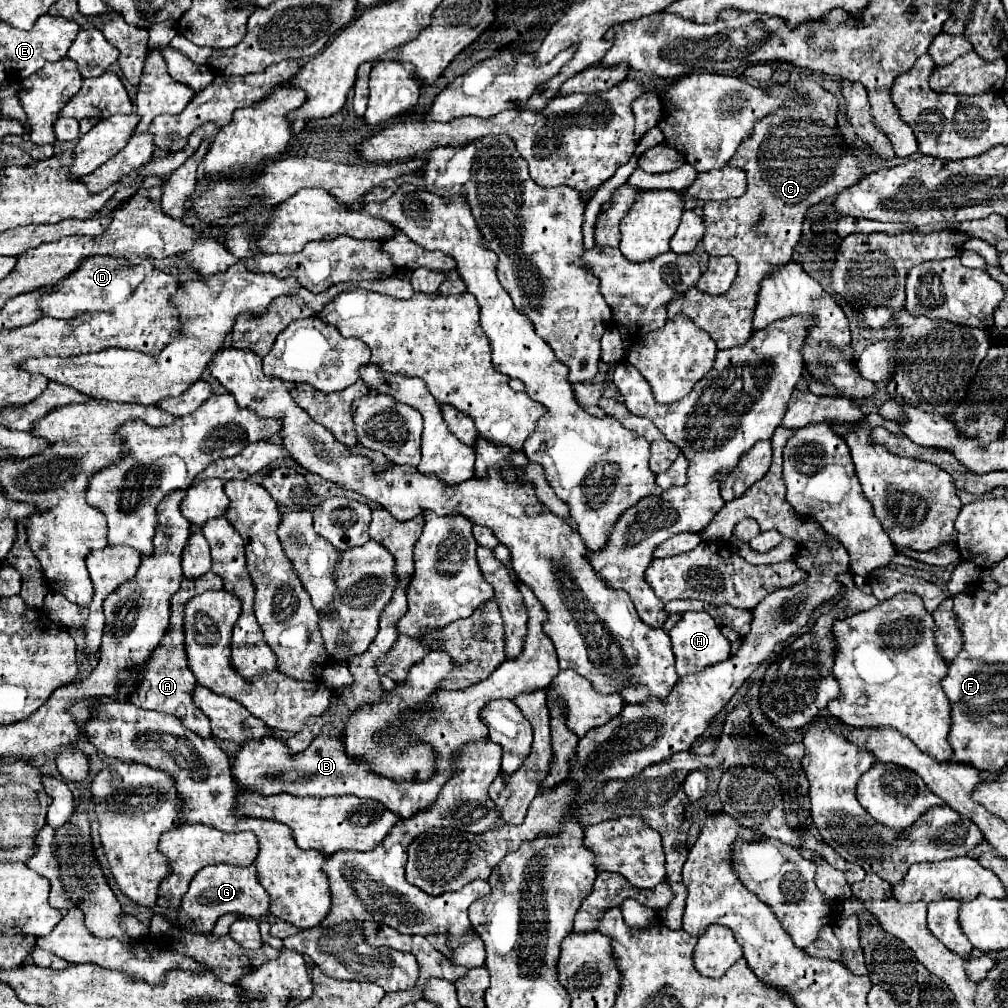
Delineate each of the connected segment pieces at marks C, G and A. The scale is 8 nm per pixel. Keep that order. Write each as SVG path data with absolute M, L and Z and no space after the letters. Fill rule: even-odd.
M809 79L767 87L771 95L785 95L785 105L765 115L753 125L753 133L739 145L729 165L747 171L747 191L739 199L707 201L703 207L705 235L703 247L709 255L735 257L739 271L727 293L711 297L689 287L683 297L667 303L667 317L683 313L699 329L707 331L717 349L739 347L753 335L751 315L757 301L761 279L773 267L785 265L793 257L793 249L801 237L801 227L809 207L829 195L855 185L863 171L853 149L843 143L835 123L837 97ZM789 93L799 93L807 101L797 101Z
M211 865L199 871L191 881L189 891L183 895L177 911L177 923L195 923L203 935L209 935L215 927L215 921L225 913L241 913L245 917L263 917L269 913L267 891L257 881L255 865L247 869L231 865Z
M207 571L205 575L201 575L197 579L183 579L181 589L171 597L171 619L169 619L169 627L167 627L159 647L153 651L149 663L133 667L135 671L139 671L139 677L133 685L133 693L129 695L129 701L133 705L143 707L143 709L151 709L151 711L159 711L159 713L175 715L187 725L187 729L191 729L193 733L197 733L201 737L209 737L211 727L209 727L207 715L193 703L193 691L191 689L195 689L197 681L195 681L193 673L187 667L183 615L185 615L185 605L191 597L195 597L199 593L205 593L205 591L215 591L215 589L221 589L221 587L223 587L223 581L213 571Z

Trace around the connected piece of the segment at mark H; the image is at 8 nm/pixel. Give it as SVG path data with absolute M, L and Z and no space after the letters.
M699 611L683 613L681 619L669 631L669 637L671 637L671 645L673 645L679 675L699 673L705 667L709 667L713 663L719 663L719 661L725 661L731 655L731 642L727 637L723 637L723 633L715 625L713 617L707 615L707 613L699 613Z

